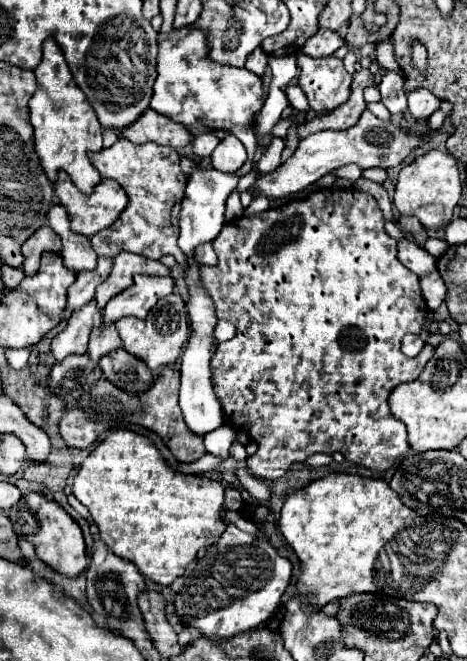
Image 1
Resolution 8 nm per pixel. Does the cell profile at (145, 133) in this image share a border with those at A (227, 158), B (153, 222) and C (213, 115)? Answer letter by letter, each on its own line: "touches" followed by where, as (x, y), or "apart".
A: apart
B: touches (147, 142)
C: touches (171, 120)

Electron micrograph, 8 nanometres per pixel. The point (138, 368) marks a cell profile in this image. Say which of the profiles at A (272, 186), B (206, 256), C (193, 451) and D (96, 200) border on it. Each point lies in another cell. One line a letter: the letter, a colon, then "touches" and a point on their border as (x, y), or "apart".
A: apart
B: apart
C: touches (127, 390)
D: apart

